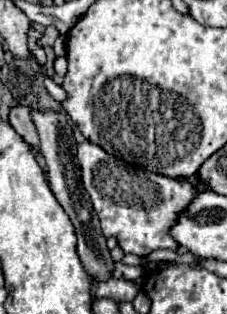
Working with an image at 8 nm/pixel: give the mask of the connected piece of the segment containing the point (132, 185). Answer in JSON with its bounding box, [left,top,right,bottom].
[78,140,198,254]

